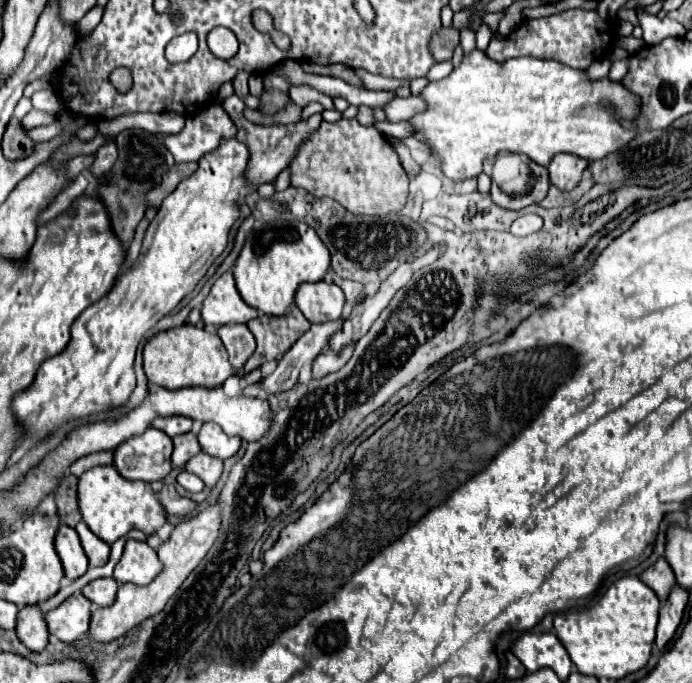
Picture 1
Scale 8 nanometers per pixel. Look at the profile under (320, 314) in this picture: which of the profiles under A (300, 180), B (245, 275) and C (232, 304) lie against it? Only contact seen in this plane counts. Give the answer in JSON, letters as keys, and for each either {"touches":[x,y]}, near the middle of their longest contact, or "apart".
{"A":"apart","B":{"touches":[304,282]},"C":"apart"}

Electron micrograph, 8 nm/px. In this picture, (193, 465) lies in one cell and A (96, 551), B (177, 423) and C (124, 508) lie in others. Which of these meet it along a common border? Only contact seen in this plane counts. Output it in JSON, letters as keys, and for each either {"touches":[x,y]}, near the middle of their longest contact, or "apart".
{"A":"apart","B":"apart","C":"apart"}

